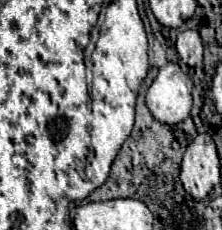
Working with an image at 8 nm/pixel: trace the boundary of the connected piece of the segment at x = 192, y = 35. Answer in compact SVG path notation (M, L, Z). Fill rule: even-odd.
M184 30L178 36L176 50L178 50L182 64L186 64L190 68L200 66L202 64L202 38L200 38L198 30Z

